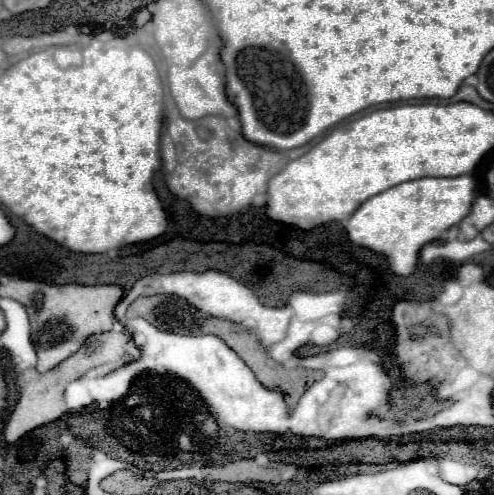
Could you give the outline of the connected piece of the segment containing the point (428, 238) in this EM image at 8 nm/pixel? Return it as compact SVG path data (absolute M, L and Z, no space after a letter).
M473 175L459 177L423 177L395 185L367 199L347 221L345 229L355 245L369 247L385 255L395 275L411 275L417 265L419 249L437 241L449 227L469 215L477 195L477 179Z

